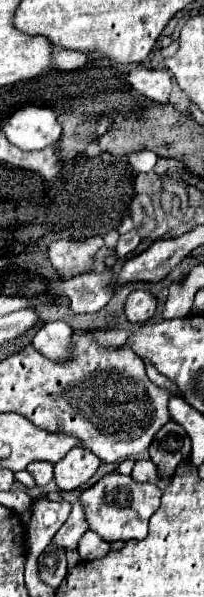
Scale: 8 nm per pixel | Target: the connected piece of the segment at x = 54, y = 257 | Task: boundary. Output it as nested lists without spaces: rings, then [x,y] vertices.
[[[94,236],[84,242],[69,241],[69,239],[57,239],[49,245],[49,259],[51,265],[61,273],[61,277],[69,279],[87,273],[95,251],[104,245],[101,236]]]

